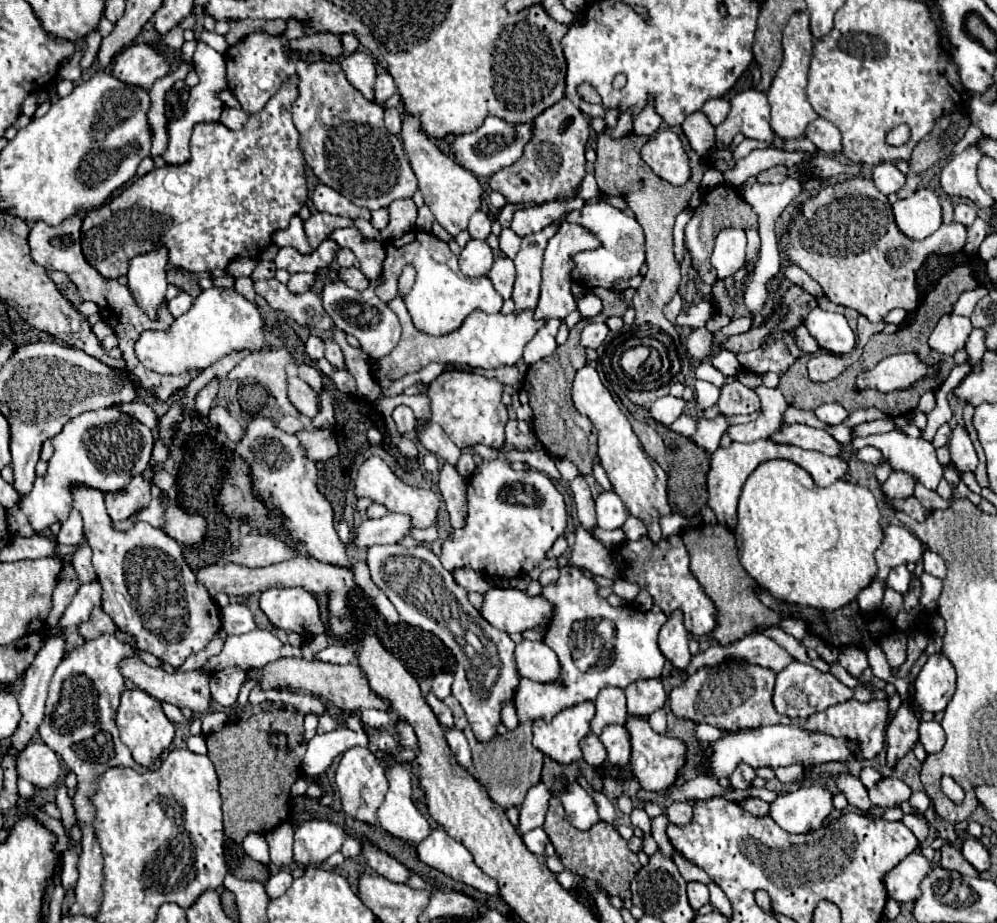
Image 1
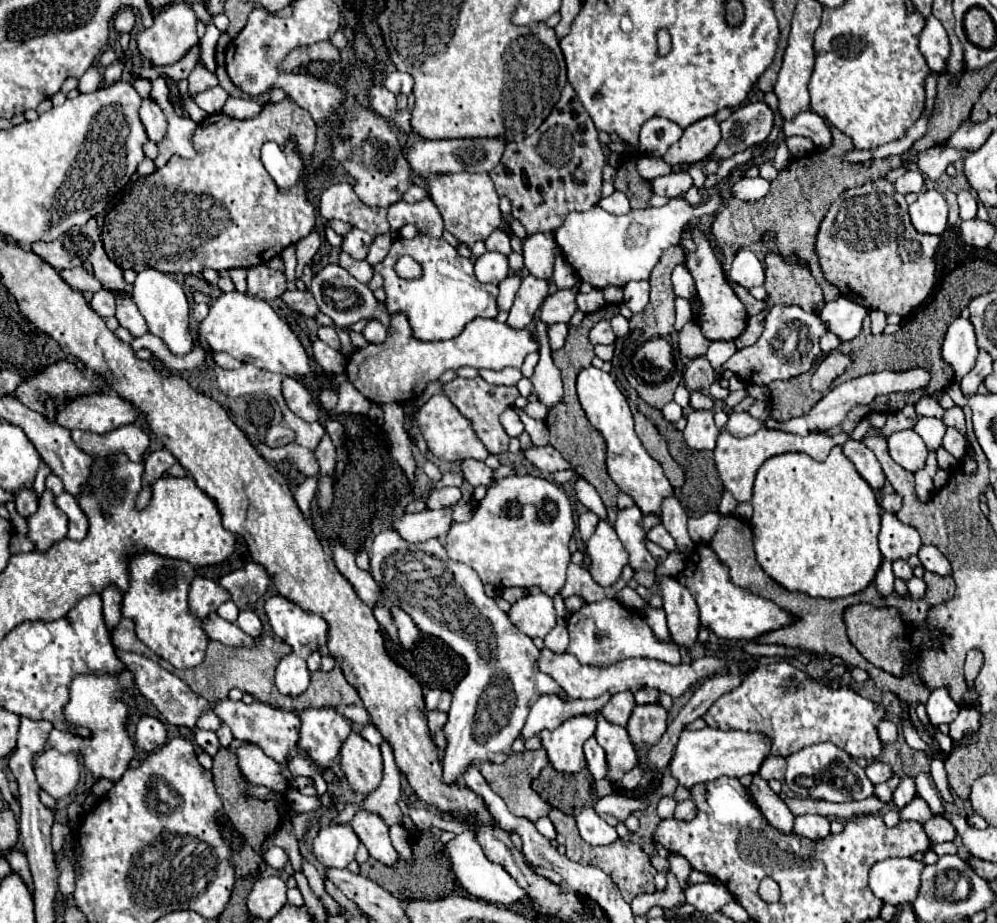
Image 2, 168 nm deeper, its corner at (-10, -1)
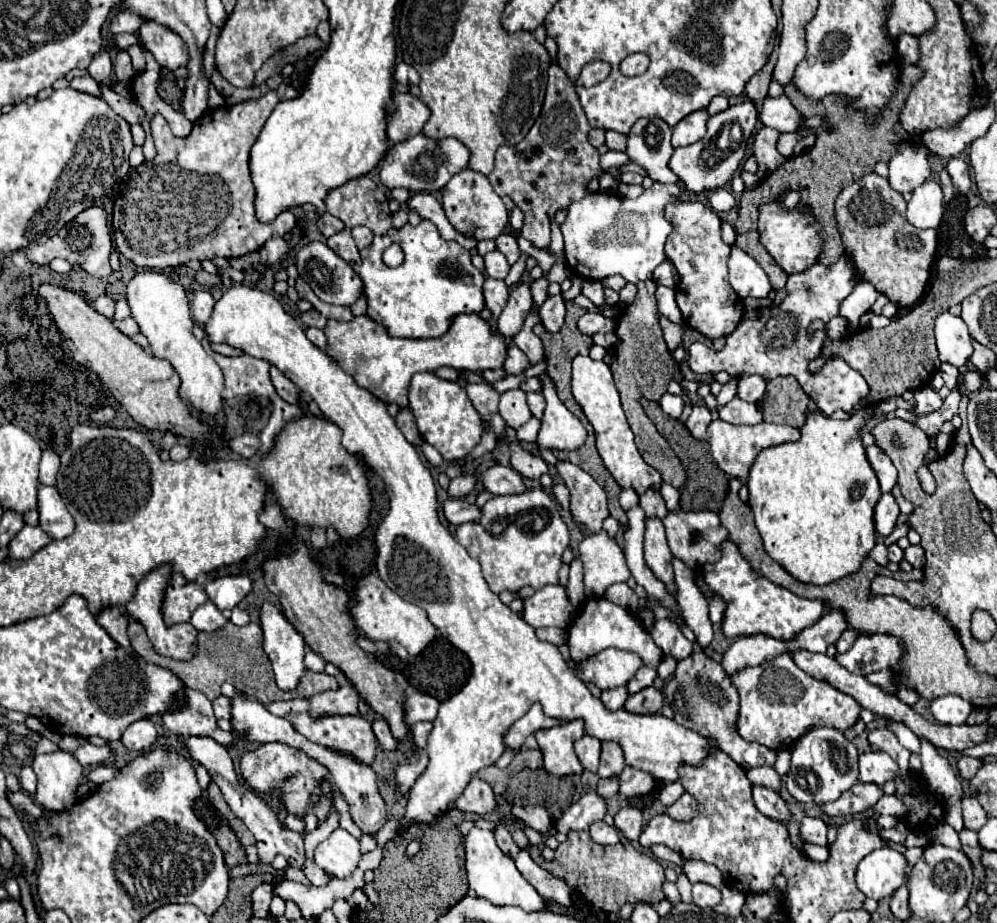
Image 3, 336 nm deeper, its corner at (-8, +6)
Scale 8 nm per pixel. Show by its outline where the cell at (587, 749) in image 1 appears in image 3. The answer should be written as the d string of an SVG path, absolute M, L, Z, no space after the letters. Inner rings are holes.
M584 736L576 742L576 756L582 762L582 766L590 772L598 770L598 762L600 762L600 740L592 738L592 736Z

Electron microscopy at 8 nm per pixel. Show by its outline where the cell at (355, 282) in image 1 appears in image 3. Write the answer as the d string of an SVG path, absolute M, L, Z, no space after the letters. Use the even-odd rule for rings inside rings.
M344 228L342 232L330 236L330 238L326 240L326 244L328 244L340 258L344 258L346 262L358 262L358 260L360 260L358 248L356 248L356 244L354 244L348 228Z

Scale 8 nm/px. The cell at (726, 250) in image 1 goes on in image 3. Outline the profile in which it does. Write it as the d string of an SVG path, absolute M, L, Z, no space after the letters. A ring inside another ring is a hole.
M732 246L730 254L730 286L740 298L766 298L772 290L766 272L760 268L760 264L742 252L740 248Z

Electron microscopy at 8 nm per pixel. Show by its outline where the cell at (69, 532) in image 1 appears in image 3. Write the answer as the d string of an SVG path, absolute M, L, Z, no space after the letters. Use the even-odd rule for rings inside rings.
M52 486L38 488L38 518L40 528L54 540L62 540L74 532L74 520Z

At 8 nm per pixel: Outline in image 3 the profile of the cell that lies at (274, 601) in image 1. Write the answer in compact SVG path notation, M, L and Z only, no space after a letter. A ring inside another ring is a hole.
M272 604L260 608L260 626L264 632L264 652L272 662L276 684L282 690L294 690L304 666L304 638L284 618L282 610Z

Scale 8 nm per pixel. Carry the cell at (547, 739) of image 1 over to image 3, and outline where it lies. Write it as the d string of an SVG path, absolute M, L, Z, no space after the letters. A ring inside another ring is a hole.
M572 720L560 726L538 730L536 740L544 754L544 770L552 776L582 774L582 764L574 754L574 742L584 736L584 722Z

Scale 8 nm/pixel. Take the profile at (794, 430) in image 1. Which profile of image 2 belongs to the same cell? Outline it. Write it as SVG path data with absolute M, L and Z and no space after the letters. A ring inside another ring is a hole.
M848 439L844 445L840 445L844 455L854 463L856 471L868 481L868 485L872 489L882 489L884 483L886 483L886 477L880 469L880 463L878 459L874 457L874 453L862 443L862 441L856 441L856 439Z

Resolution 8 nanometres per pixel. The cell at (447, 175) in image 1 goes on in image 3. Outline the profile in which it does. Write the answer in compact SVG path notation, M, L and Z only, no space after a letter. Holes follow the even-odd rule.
M470 168L462 170L460 174L452 176L452 180L442 190L442 208L450 224L464 236L472 236L476 240L496 240L506 224L508 224L508 210L502 198L492 190L488 178L480 172Z

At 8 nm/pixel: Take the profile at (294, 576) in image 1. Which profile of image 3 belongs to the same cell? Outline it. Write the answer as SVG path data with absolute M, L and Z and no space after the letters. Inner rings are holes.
M172 574L164 592L162 616L166 624L182 624L188 622L192 612L208 600L204 586L198 582L186 582L182 574Z

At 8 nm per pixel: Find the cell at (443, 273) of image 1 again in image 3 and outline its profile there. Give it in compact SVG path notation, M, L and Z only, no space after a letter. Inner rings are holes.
M422 220L418 226L406 222L402 228L392 228L386 236L374 236L374 242L360 250L360 264L350 262L350 266L362 280L368 316L382 324L388 336L440 338L454 316L484 310L482 272L472 266L470 252L456 240L444 240L430 220ZM392 242L400 244L404 252L404 262L398 268L388 268L382 262L382 252Z

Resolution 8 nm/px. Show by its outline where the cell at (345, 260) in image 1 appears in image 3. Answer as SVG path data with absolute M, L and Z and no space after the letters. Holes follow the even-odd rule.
M366 226L352 228L352 236L354 236L354 242L356 242L356 246L358 246L360 250L366 248L366 246L370 246L370 244L372 244L372 238L374 238L374 234L372 234Z

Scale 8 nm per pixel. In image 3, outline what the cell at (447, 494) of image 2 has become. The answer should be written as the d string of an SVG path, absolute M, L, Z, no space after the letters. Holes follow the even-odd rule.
M474 474L458 476L458 478L450 480L448 496L450 496L450 498L466 498L474 488L476 488L476 476L474 476Z

